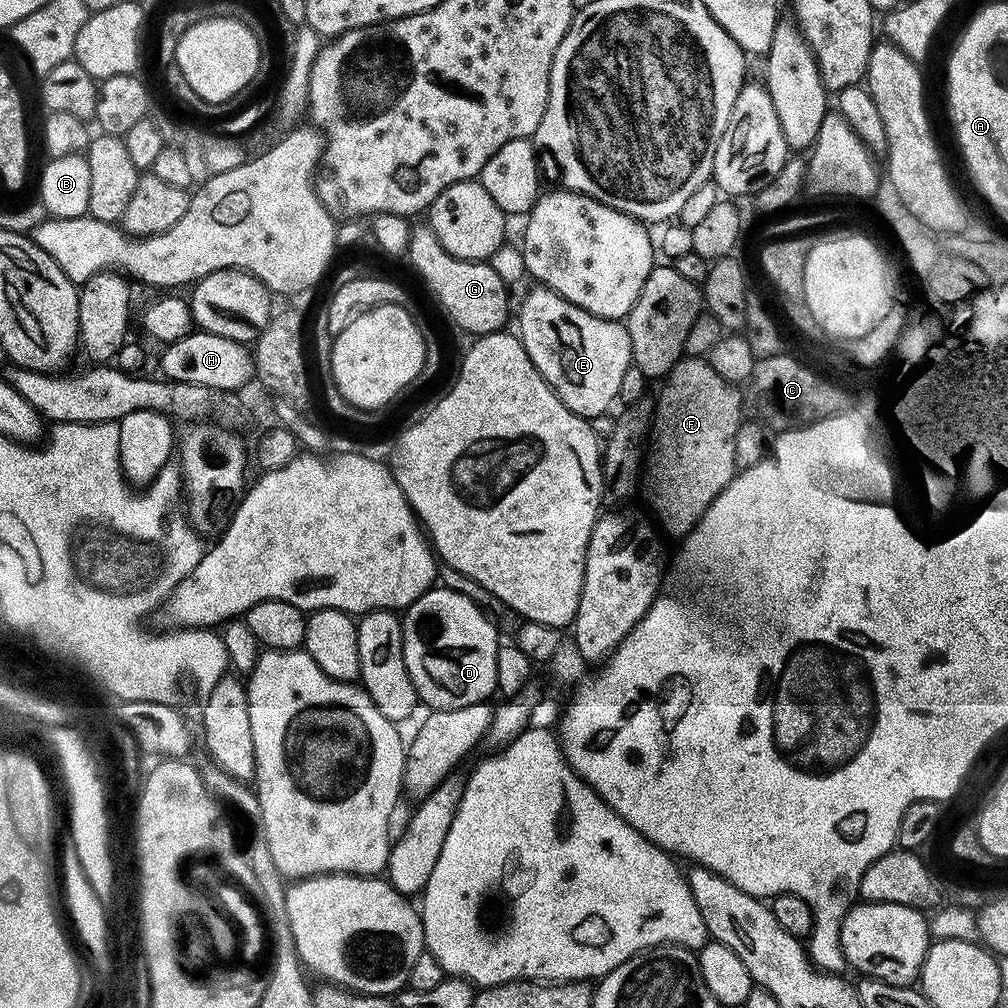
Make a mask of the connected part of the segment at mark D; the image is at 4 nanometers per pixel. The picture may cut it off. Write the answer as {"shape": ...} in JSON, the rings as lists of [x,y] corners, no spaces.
{"shape":[[[433,586],[402,616],[404,662],[416,692],[429,709],[466,708],[496,692],[496,628],[468,596]]]}

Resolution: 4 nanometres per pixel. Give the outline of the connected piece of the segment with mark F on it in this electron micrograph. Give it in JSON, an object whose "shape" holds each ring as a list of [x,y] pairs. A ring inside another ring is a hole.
{"shape":[[[681,358],[663,384],[660,401],[657,399],[654,404],[650,455],[646,460],[648,500],[661,526],[670,535],[683,538],[738,471],[736,439],[742,423],[740,396],[704,358]]]}

